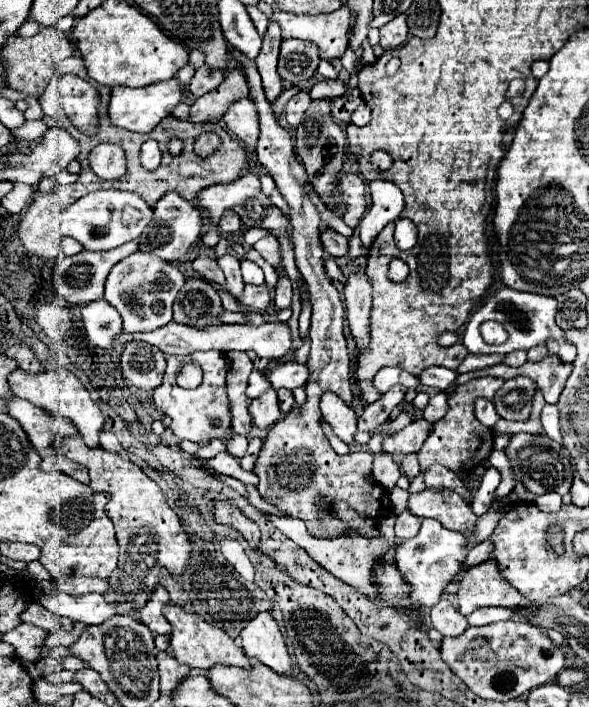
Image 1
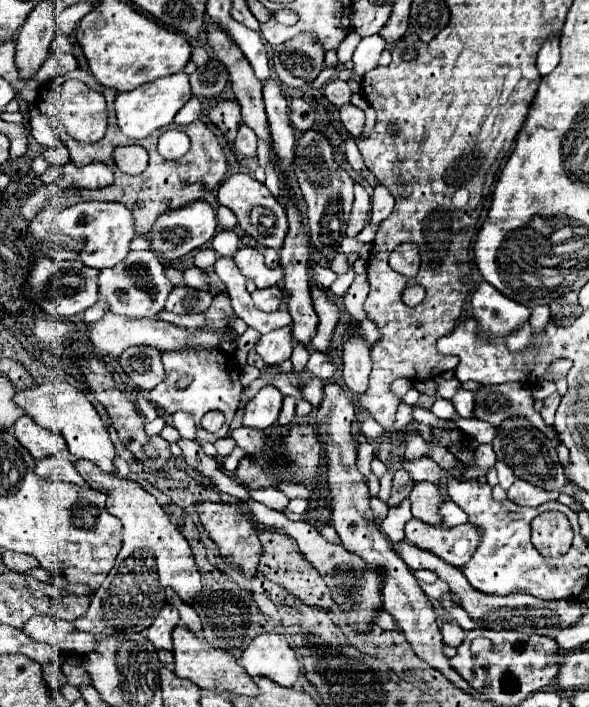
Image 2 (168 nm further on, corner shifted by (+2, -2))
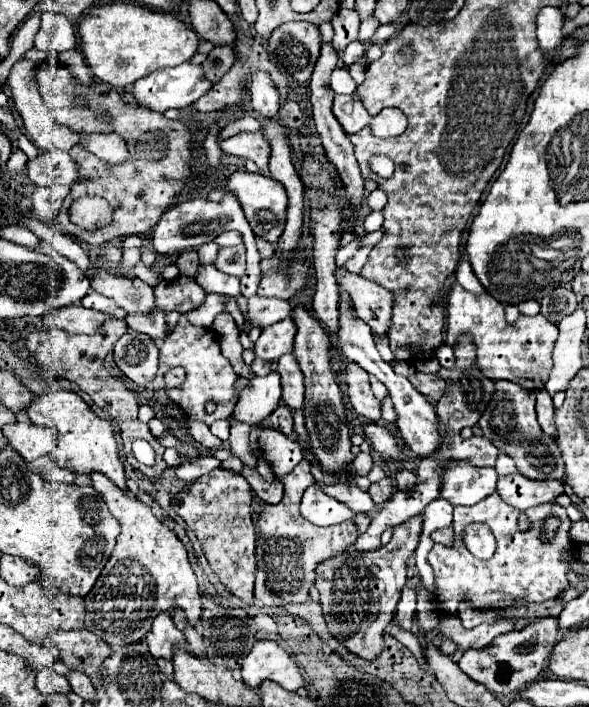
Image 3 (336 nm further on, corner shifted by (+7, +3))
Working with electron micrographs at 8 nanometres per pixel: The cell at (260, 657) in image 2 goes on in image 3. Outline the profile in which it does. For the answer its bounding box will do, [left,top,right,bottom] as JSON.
[242,641,304,691]

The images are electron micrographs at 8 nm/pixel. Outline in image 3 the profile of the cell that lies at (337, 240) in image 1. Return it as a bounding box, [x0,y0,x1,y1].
[336,267,392,335]

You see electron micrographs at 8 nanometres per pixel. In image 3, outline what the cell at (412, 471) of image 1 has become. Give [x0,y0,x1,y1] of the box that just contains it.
[368,477,394,507]

